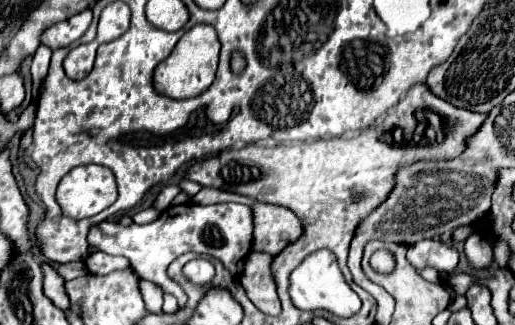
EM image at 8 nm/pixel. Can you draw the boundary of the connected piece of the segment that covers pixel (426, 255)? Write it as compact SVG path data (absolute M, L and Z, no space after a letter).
M423 240L423 242L415 242L413 246L409 246L407 260L417 270L421 270L425 266L433 266L441 274L451 276L451 274L455 274L457 266L459 266L459 252L453 244Z

